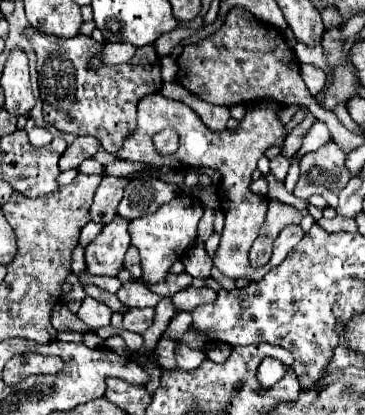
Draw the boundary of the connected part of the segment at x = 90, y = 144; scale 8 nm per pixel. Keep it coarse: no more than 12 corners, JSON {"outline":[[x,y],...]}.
{"outline":[[91,136],[75,138],[59,160],[61,170],[77,168],[99,148]]}

